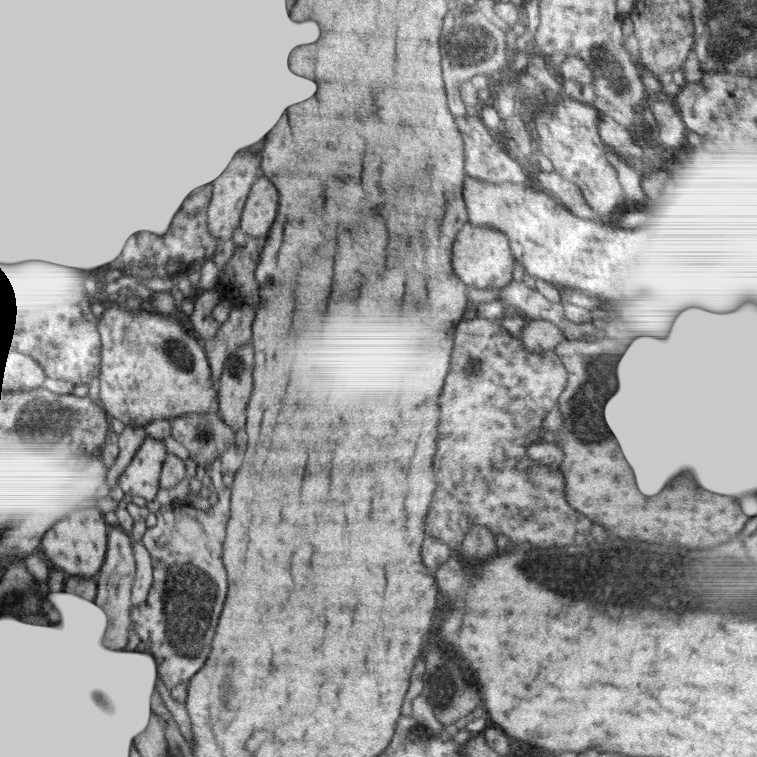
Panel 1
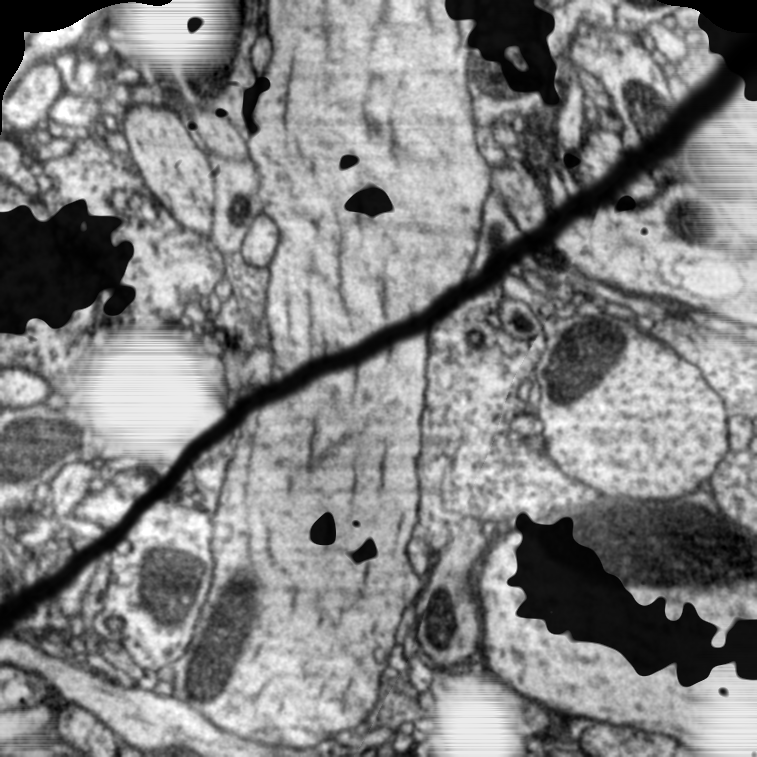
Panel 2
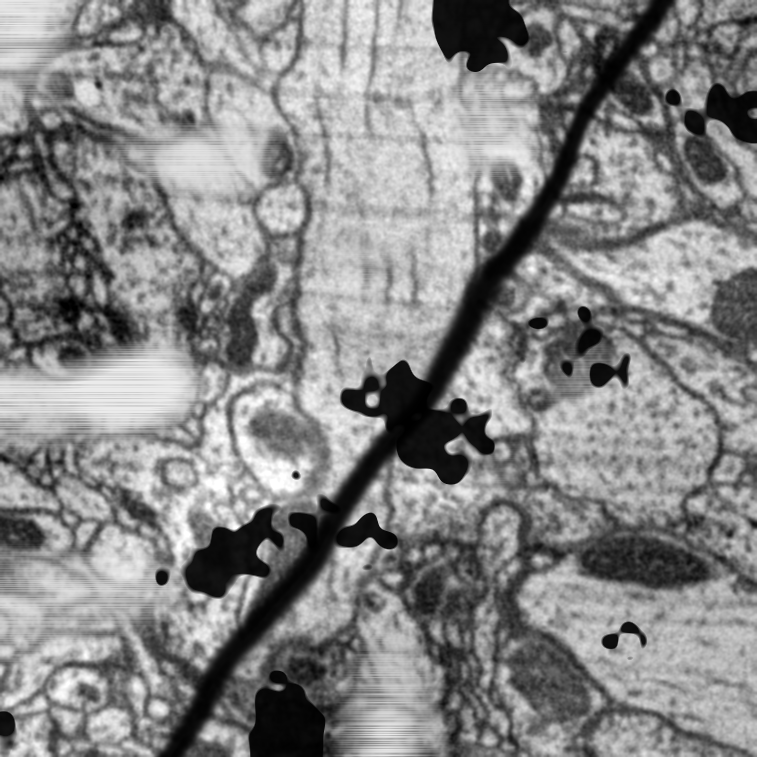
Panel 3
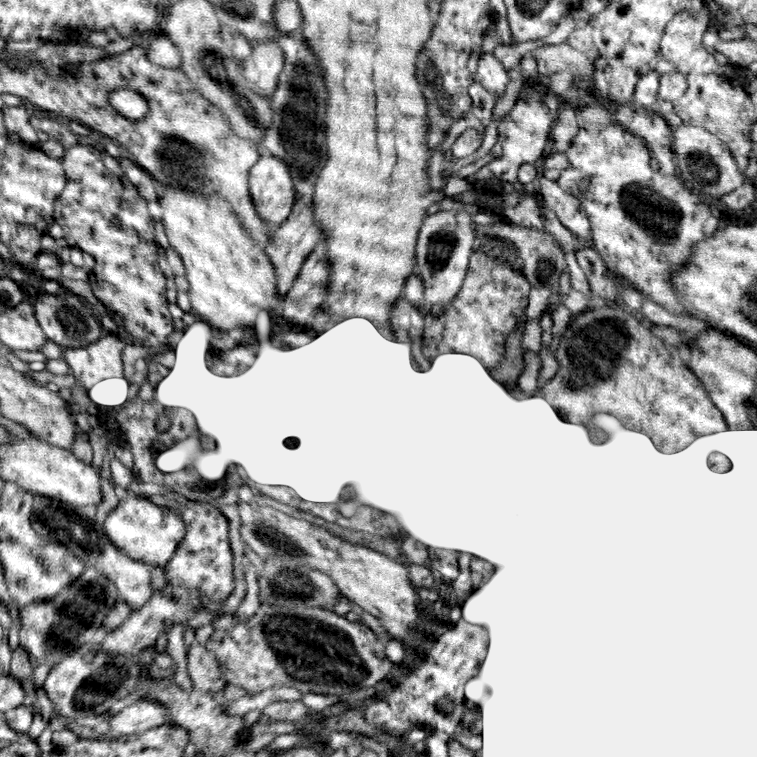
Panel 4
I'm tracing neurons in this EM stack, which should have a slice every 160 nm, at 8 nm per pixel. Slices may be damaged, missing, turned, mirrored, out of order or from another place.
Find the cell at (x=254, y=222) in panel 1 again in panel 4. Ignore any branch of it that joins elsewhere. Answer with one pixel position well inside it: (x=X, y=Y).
(x=273, y=192)

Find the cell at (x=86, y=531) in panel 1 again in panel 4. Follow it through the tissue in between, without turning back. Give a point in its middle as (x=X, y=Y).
(x=152, y=533)

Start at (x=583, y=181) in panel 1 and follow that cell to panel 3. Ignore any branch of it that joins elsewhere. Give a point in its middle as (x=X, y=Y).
(x=628, y=177)

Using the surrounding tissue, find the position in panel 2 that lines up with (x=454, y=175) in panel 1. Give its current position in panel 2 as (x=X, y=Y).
(x=474, y=212)

